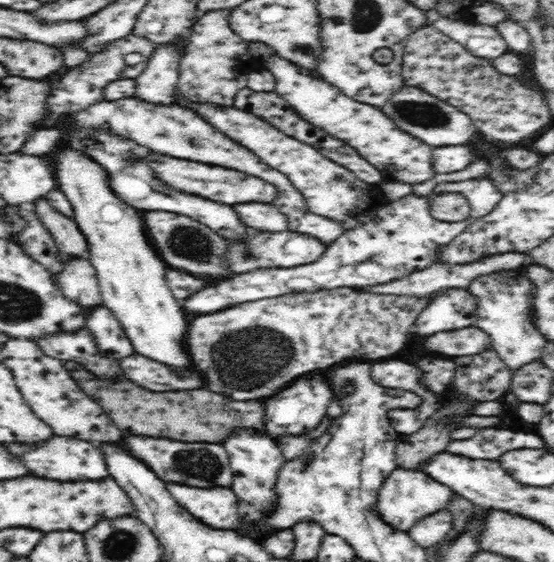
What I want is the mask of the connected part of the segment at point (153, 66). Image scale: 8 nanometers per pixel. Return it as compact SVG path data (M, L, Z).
M177 44L156 45L147 68L137 76L135 98L151 104L175 104L181 54Z

